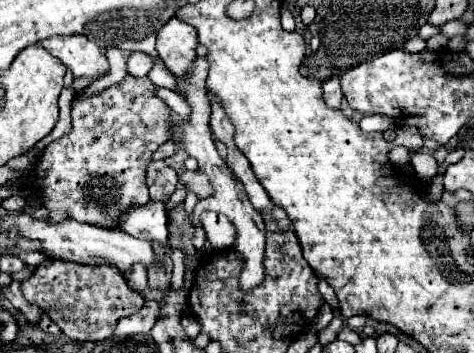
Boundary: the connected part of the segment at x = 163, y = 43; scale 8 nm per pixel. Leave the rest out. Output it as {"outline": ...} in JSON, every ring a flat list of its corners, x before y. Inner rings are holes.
{"outline":[[175,17,157,33,159,57,177,79,185,77,193,69,193,61,197,59,197,45,197,31]]}

